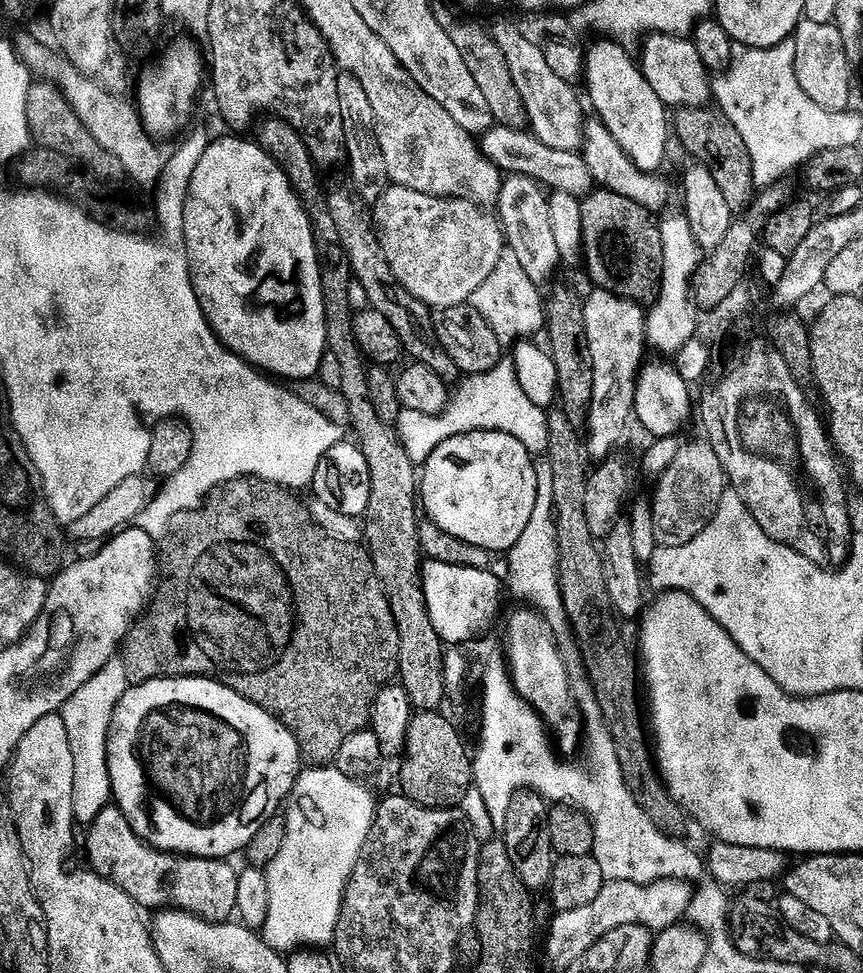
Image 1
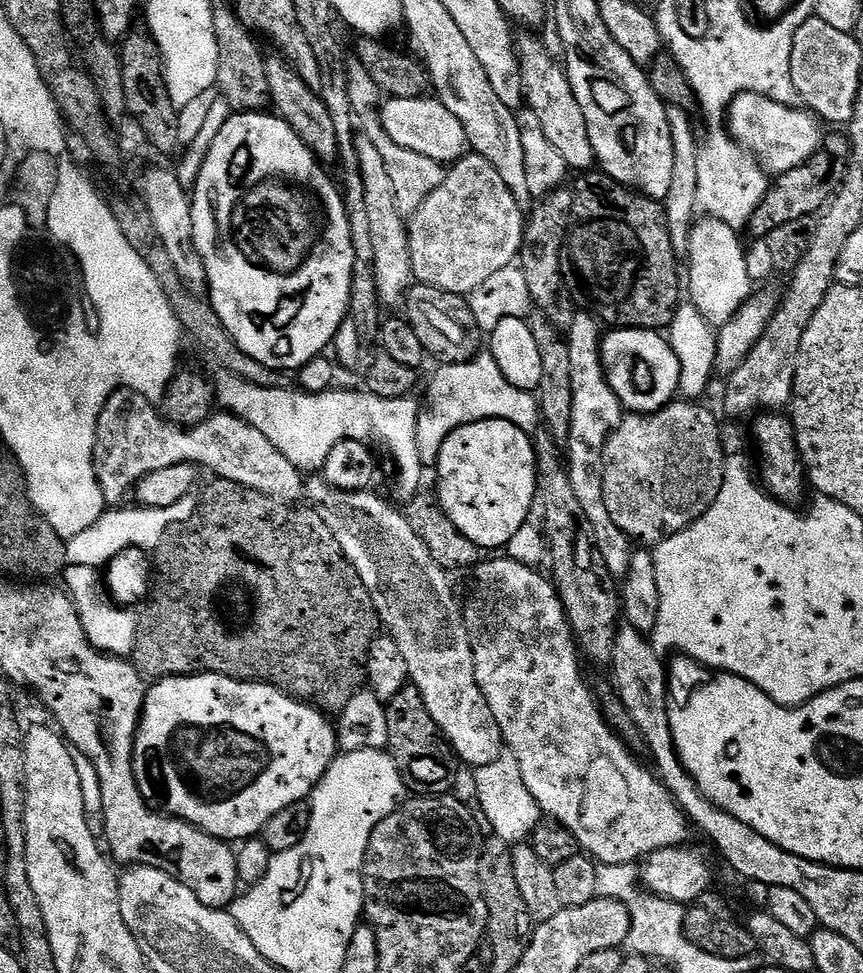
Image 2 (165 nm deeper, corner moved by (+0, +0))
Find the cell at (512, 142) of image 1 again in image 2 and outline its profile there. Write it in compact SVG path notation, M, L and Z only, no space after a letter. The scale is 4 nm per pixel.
M434 96L414 99L391 97L381 105L381 110L378 122L383 126L384 133L399 148L433 158L445 166L456 163L469 149L468 135L462 130L462 124L447 110L445 104Z

